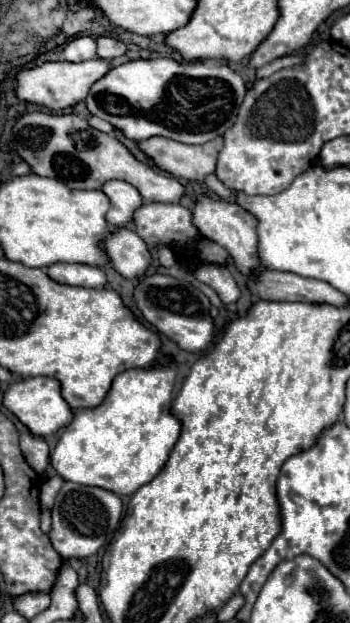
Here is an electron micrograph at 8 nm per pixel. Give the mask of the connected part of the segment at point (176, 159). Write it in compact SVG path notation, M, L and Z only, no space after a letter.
M151 137L141 141L139 147L173 177L191 183L203 183L209 173L215 173L217 155L223 147L223 137L211 139L203 145L185 145L165 137Z

